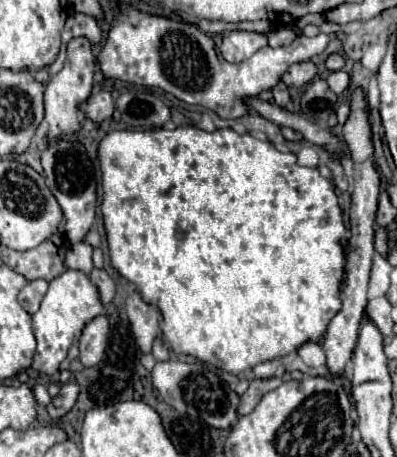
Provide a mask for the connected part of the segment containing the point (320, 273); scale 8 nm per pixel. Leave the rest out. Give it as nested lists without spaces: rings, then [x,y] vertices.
[[[180,126],[176,130],[114,130],[110,132],[98,148],[100,168],[102,168],[102,214],[108,234],[112,268],[124,278],[136,284],[144,302],[158,306],[162,314],[162,334],[176,354],[188,354],[202,362],[208,362],[230,374],[240,374],[254,368],[260,362],[288,356],[296,352],[304,342],[320,342],[326,334],[328,322],[340,310],[340,280],[344,276],[346,256],[342,246],[342,236],[346,226],[342,222],[342,210],[334,192],[334,184],[326,180],[318,168],[298,166],[292,152],[278,152],[268,140],[258,140],[252,134],[236,134],[230,128],[204,132],[194,126]]]

